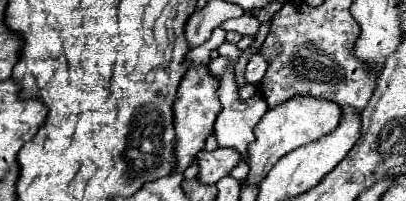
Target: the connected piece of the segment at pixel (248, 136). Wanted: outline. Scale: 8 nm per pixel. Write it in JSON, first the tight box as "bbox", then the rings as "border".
{"bbox":[215,87,269,153],"border":[[[231,87],[227,91],[221,89],[219,97],[221,97],[223,109],[221,109],[221,113],[219,113],[217,121],[215,121],[215,137],[217,137],[217,141],[219,141],[221,147],[233,147],[239,153],[245,153],[247,145],[251,141],[255,141],[255,133],[253,133],[255,125],[261,121],[261,117],[267,113],[269,107],[267,107],[267,103],[265,103],[265,99],[261,95],[253,95],[247,101],[239,101],[237,89],[231,89]]]}

